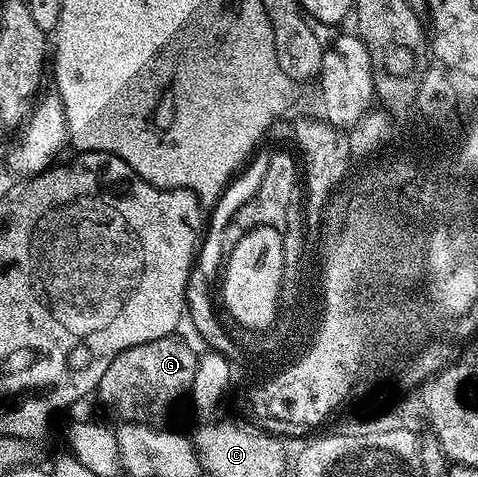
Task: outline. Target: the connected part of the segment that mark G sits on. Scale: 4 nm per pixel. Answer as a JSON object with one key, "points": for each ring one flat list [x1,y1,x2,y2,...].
{"points":[[178,335,162,336,156,340,150,340,137,346,129,346,129,350,121,350,109,362,105,374,101,374,101,382,97,389,97,397,118,419,124,424,158,425,159,419,191,391,191,383,195,377,195,371,199,365,199,356,183,340,178,340]]}

